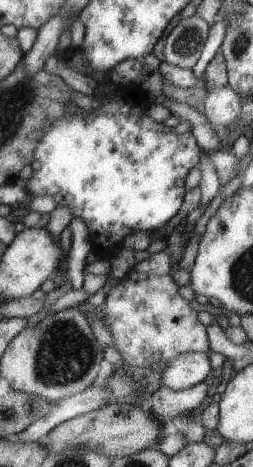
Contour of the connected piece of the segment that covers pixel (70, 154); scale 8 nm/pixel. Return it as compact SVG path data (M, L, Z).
M97 81L95 95L99 106L95 110L76 110L57 118L37 144L33 160L33 175L26 182L31 198L51 195L57 206L71 208L90 231L93 251L106 257L121 246L122 239L136 231L162 228L181 209L185 195L185 177L200 161L201 148L191 131L175 135L145 115L146 109L119 109L115 101L102 103L102 83Z

